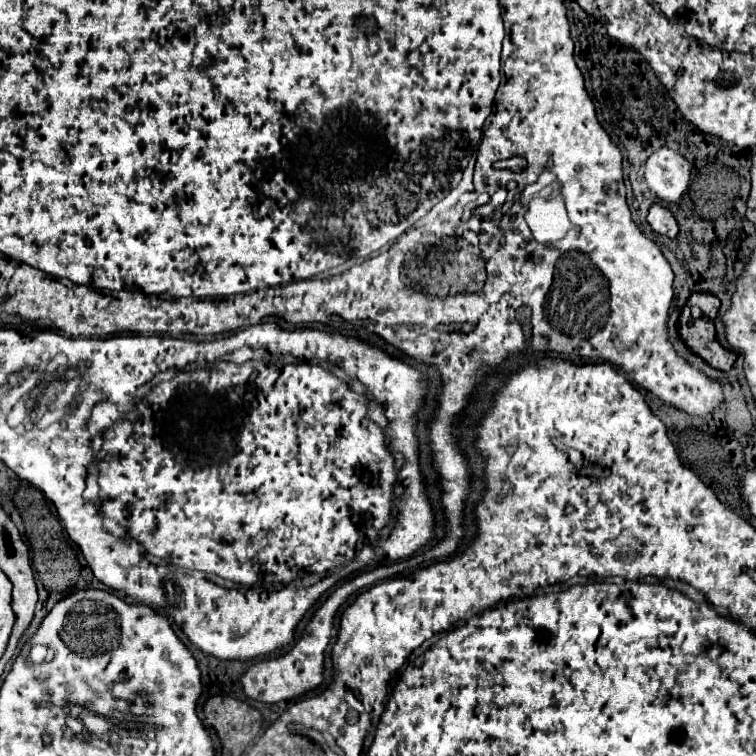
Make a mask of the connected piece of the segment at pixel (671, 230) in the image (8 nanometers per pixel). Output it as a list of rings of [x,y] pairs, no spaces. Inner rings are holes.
[[[652,204],[652,206],[650,206],[648,224],[652,226],[654,232],[664,234],[664,236],[668,236],[668,238],[676,238],[676,234],[678,234],[678,222],[676,222],[676,218],[674,218],[672,212],[670,212],[666,206],[662,206],[662,204]]]

